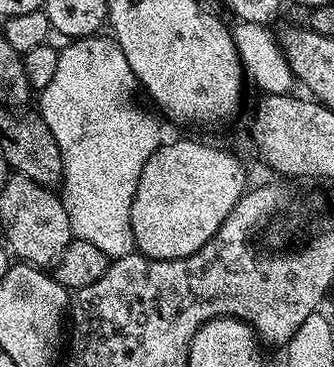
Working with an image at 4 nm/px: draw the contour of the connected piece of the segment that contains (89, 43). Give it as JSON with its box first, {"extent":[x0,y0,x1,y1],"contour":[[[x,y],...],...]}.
{"extent":[38,35,162,259],"contour":[[[108,35],[73,39],[70,47],[60,50],[58,71],[53,81],[38,93],[38,112],[44,118],[46,127],[50,127],[62,151],[62,200],[66,215],[70,215],[73,238],[94,243],[94,247],[98,247],[98,251],[110,259],[125,257],[136,249],[134,231],[130,227],[130,207],[138,179],[142,175],[142,167],[162,143],[155,119],[132,102],[135,93],[138,93],[138,86],[134,71],[130,71],[130,63],[126,63],[122,47],[118,47],[118,43]]]}

